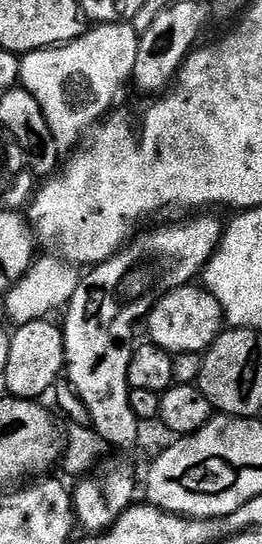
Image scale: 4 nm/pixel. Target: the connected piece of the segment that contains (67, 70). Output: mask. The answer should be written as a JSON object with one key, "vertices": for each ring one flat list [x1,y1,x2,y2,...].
{"vertices":[[133,21,103,22,87,29,76,40,21,55,21,89,28,91,32,100,36,100,44,120,48,120,48,132,52,132,52,140,56,140,59,151,70,152,81,146,90,131,115,109,114,101,117,100,118,93,125,88,126,82,128,86,133,79,140,33,139,27,134,25]]}

